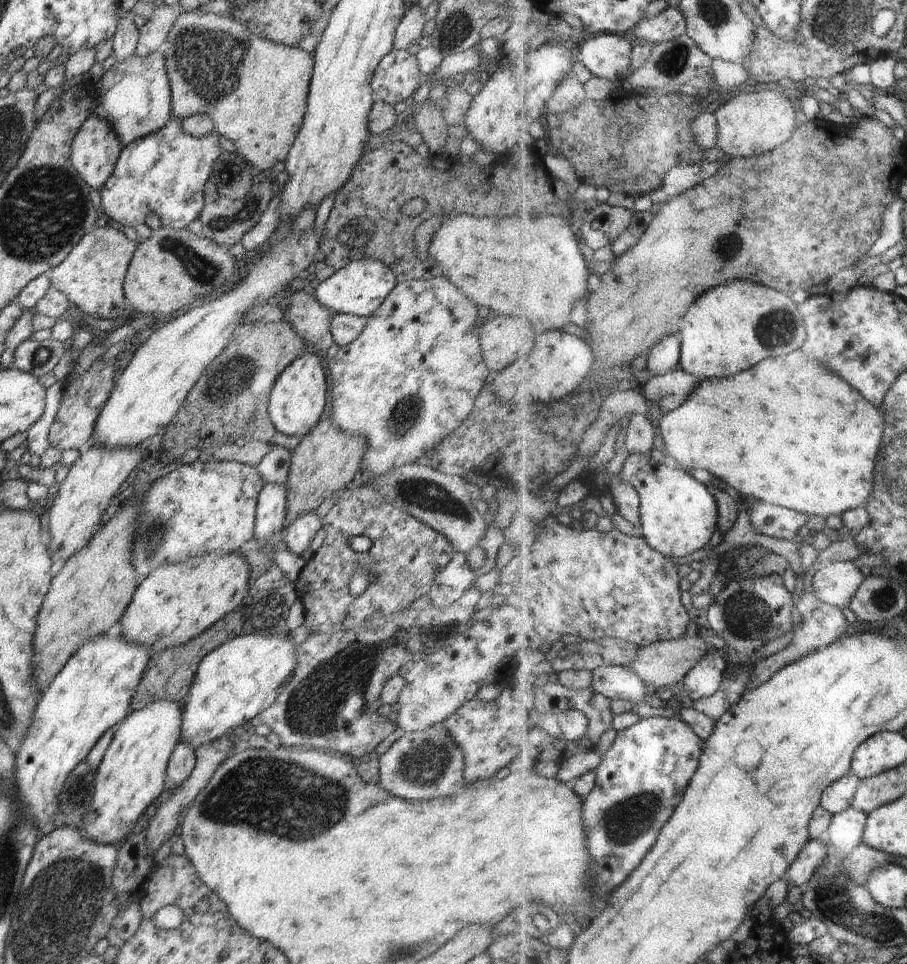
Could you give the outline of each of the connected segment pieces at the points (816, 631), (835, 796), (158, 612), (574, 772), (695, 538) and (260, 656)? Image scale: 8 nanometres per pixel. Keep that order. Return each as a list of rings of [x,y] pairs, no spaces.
[[[808,587],[806,593],[801,596],[800,601],[797,603],[797,608],[802,618],[797,624],[797,629],[794,631],[795,636],[792,642],[781,652],[770,657],[766,655],[761,656],[757,660],[753,672],[753,681],[755,684],[751,688],[764,685],[774,678],[774,676],[777,676],[786,666],[799,662],[802,658],[809,656],[819,649],[835,644],[844,636],[846,628],[848,628],[850,624],[848,620],[846,620],[842,609],[823,602],[814,594],[810,587]]]
[[[853,771],[842,779],[836,780],[827,792],[824,792],[823,806],[832,815],[849,810],[855,803],[861,782],[862,780]]]
[[[240,552],[203,553],[198,557],[189,557],[182,563],[163,565],[140,579],[132,601],[116,629],[121,629],[122,635],[129,641],[146,644],[152,653],[159,653],[168,647],[184,645],[218,623],[218,620],[238,609],[251,586],[251,580],[248,562]]]
[[[581,749],[576,754],[571,753],[569,757],[561,760],[561,772],[556,778],[573,785],[586,774],[596,771],[604,762],[603,758],[604,756],[596,749],[592,751]]]
[[[634,453],[627,458],[621,478],[634,485],[641,495],[642,536],[652,548],[665,556],[676,558],[709,549],[710,540],[714,538],[716,530],[719,530],[720,510],[714,489],[708,488],[699,482],[692,472],[674,465],[670,460],[658,464],[650,454],[643,453]]]
[[[256,634],[236,635],[233,640],[212,650],[201,662],[197,674],[189,689],[187,702],[183,706],[181,725],[182,741],[189,741],[193,748],[213,742],[223,735],[232,732],[245,722],[252,721],[260,712],[274,704],[284,684],[290,680],[297,668],[296,646],[285,634],[270,634],[257,636]]]

